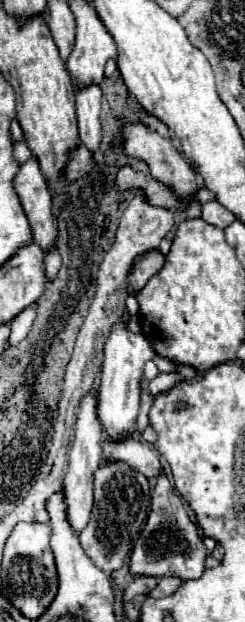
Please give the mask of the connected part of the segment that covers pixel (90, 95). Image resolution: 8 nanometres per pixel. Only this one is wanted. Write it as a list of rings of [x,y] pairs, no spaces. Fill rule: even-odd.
[[[99,85],[79,87],[75,91],[75,101],[77,101],[77,121],[79,121],[81,143],[91,151],[97,151],[101,143],[101,125],[99,125],[101,87]]]

